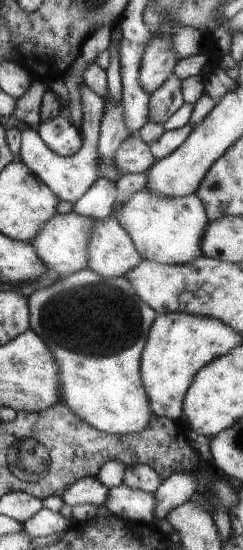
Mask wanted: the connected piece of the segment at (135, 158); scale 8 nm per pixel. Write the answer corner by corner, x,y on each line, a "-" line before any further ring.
138,134
122,140
120,148
114,154
114,162
122,174
144,172
155,163
150,146

